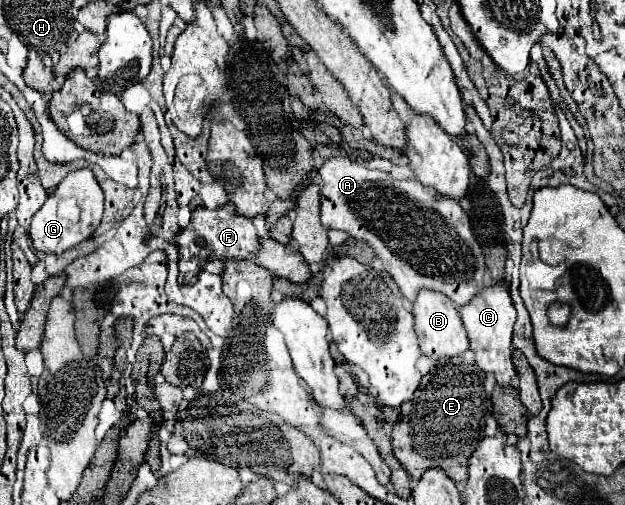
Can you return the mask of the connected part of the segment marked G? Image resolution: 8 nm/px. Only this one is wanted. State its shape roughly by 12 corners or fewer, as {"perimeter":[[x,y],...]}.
{"perimeter":[[89,168],[69,172],[31,220],[51,254],[91,238],[103,190]]}

